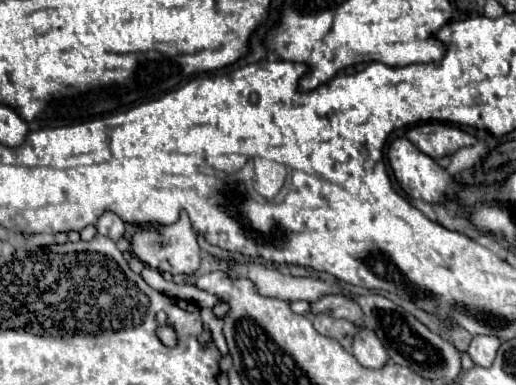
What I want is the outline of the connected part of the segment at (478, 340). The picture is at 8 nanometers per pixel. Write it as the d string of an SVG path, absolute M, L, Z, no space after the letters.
M475 336L467 354L471 356L473 364L481 368L489 368L495 360L495 354L499 350L499 340L493 336Z

